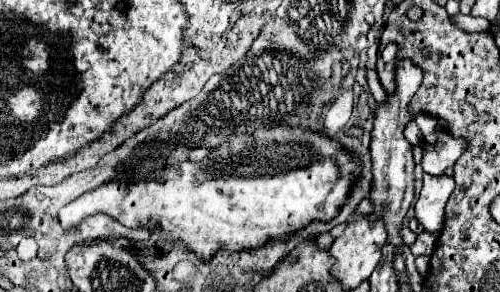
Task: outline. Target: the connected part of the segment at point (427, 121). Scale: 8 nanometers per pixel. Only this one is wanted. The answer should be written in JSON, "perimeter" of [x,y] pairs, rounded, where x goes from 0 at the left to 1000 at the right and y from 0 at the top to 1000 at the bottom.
{"perimeter":[[[840,387],[828,401],[828,414],[848,462],[848,538],[840,558],[844,579],[856,599],[888,599],[888,586],[904,572],[932,510],[932,483],[920,483],[896,449],[876,442],[876,414],[864,394]]]}

